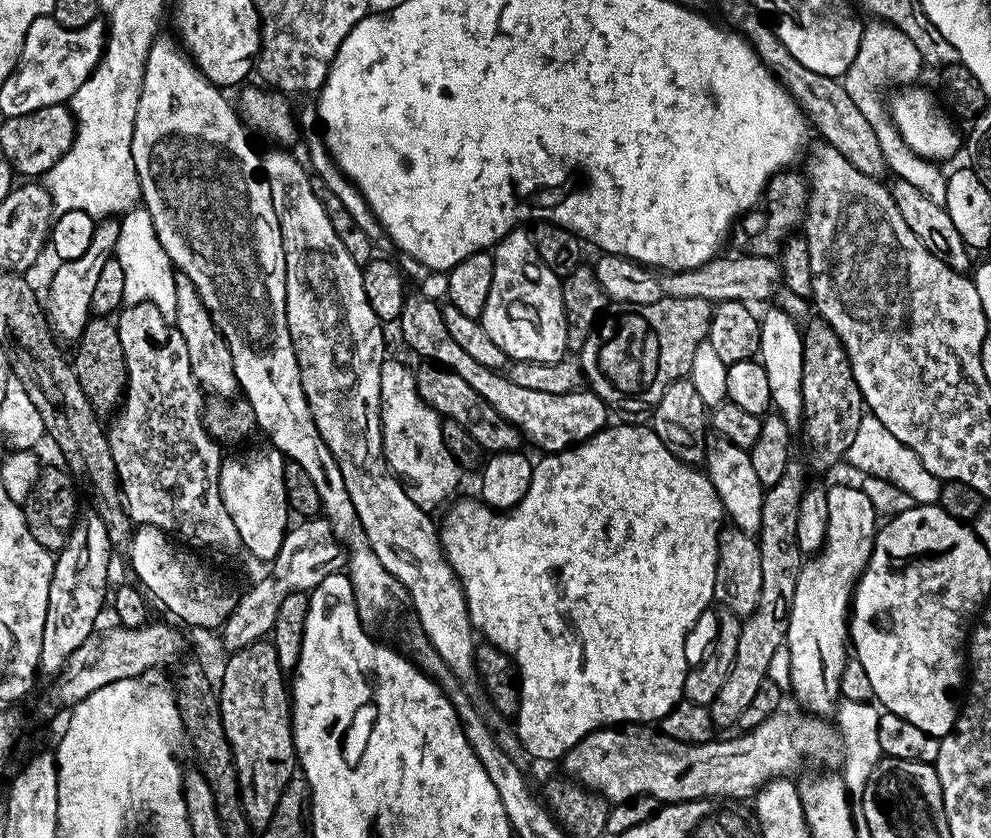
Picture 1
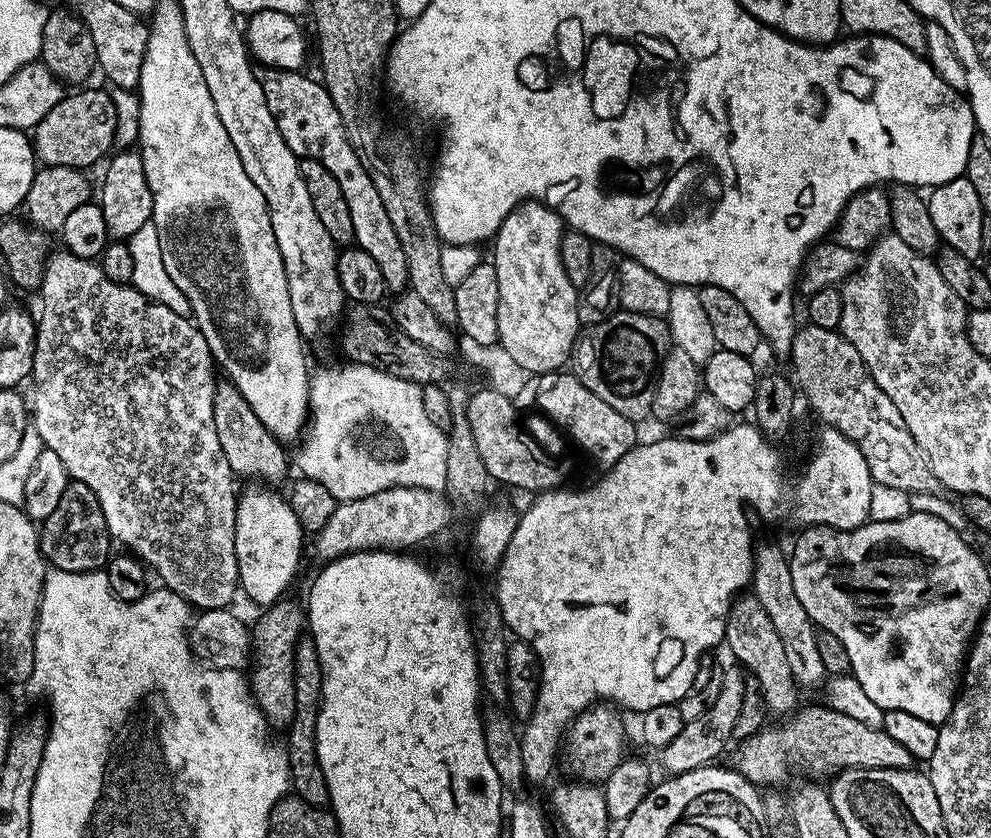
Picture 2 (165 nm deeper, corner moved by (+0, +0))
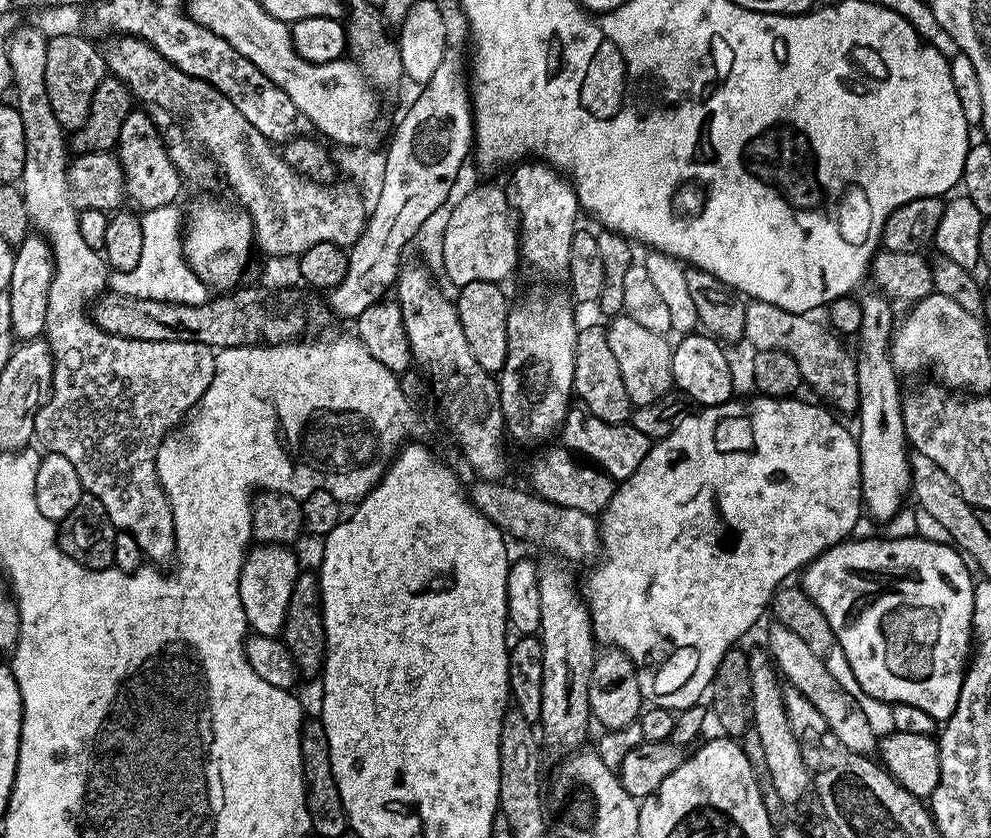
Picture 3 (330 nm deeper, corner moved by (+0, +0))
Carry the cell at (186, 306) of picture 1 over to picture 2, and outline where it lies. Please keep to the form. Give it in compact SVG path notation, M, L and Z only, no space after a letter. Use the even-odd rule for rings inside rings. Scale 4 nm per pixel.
M227 378L221 379L214 390L214 430L218 430L218 442L222 442L222 454L226 462L230 462L233 476L249 476L252 482L276 486L287 474L290 456L284 453L285 445L277 440L273 432L266 430L266 426L262 426L258 414L250 410L250 402L242 398L242 394Z

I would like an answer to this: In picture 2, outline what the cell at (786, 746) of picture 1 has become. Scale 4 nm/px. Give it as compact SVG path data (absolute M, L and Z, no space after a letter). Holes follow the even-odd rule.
M827 706L802 708L791 713L792 724L784 724L781 728L765 726L757 736L750 737L737 747L740 749L736 752L734 767L751 784L780 786L788 776L788 768L795 764L797 770L805 772L808 778L831 777L845 768L902 770L913 767L910 750L894 742L894 738L890 738L883 728L866 726L866 722L858 722L858 718L850 718L850 714L835 712Z

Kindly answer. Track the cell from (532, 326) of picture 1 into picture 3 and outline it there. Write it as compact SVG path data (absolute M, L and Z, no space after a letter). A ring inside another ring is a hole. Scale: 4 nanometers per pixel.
M539 158L517 163L511 172L506 191L518 221L523 263L528 263L544 276L563 277L570 266L570 242L574 242L574 234L578 230L576 215L582 212L576 189L569 177Z

